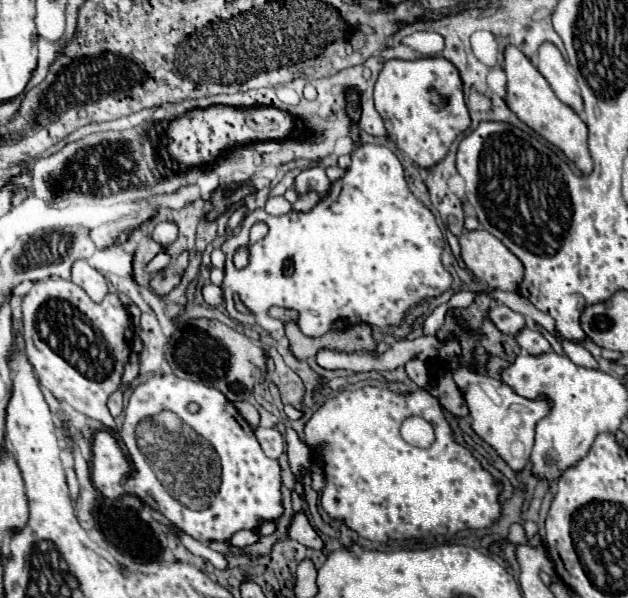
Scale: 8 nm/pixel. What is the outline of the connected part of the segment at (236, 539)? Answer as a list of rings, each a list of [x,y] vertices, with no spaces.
[[[240,530],[240,532],[236,532],[236,534],[228,540],[228,544],[230,544],[230,546],[236,546],[236,548],[246,548],[246,546],[254,544],[256,540],[258,540],[258,534],[254,534],[252,530]]]

